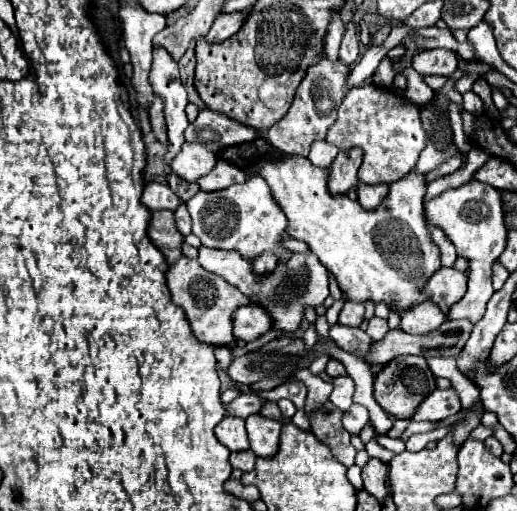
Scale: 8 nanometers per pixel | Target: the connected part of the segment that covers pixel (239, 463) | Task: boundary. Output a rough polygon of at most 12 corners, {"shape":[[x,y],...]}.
{"shape":[[251,449],[229,455],[231,467],[251,471],[255,453]]}

